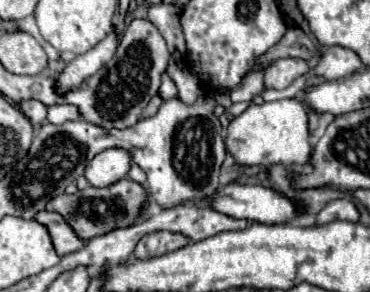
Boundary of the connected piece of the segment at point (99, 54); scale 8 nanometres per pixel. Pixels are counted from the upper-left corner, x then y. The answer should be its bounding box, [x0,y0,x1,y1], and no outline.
[54,32,118,96]

